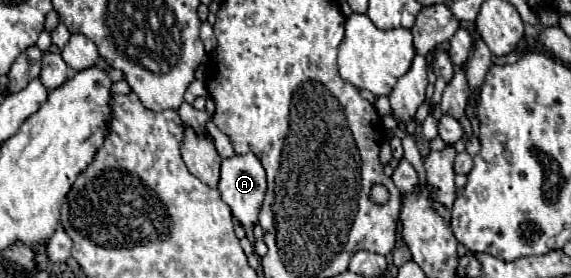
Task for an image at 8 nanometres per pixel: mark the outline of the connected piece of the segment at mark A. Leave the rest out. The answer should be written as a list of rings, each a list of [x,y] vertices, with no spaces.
[[[251,152],[221,162],[221,198],[229,204],[233,216],[243,224],[243,228],[255,226],[265,188],[265,170]]]

